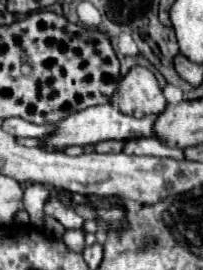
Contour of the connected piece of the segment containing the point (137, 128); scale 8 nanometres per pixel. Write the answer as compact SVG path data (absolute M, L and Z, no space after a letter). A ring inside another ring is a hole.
M111 102L101 104L101 106L93 106L93 108L85 108L81 112L69 114L65 120L61 120L57 124L55 134L43 138L43 144L47 150L63 150L65 146L87 146L87 144L97 144L101 140L135 140L135 138L155 138L155 130L153 124L157 120L157 114L149 114L143 118L135 118L135 116L125 116L119 108L113 108Z

